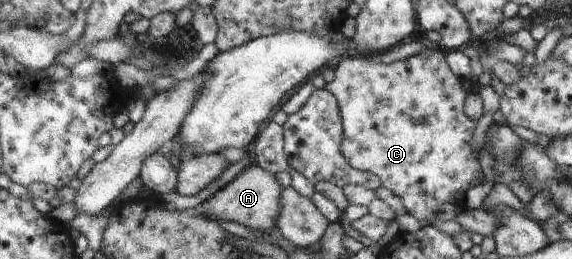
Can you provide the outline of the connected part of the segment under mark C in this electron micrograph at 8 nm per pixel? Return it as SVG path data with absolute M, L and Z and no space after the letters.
M430 45L426 49L422 49L418 55L412 55L406 59L395 61L394 63L374 63L368 61L364 55L352 53L351 55L343 57L334 69L334 79L326 83L324 89L328 89L334 97L337 97L338 103L341 106L341 114L343 117L343 127L345 129L345 140L342 141L342 153L345 154L346 161L357 170L374 173L380 177L382 185L389 189L393 194L398 196L404 203L404 208L407 213L420 219L420 221L436 221L438 219L438 209L446 203L450 203L454 199L454 195L462 196L468 187L474 187L476 181L482 181L484 176L480 171L480 163L478 163L478 154L472 149L471 141L472 133L474 133L475 121L468 119L464 115L464 99L466 99L466 91L462 87L462 79L458 79L454 75L454 71L450 69L447 60L448 52L439 46Z

